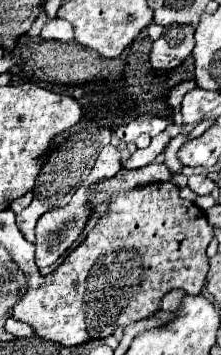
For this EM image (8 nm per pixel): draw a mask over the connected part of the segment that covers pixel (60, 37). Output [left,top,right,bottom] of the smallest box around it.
[41,17,73,41]

